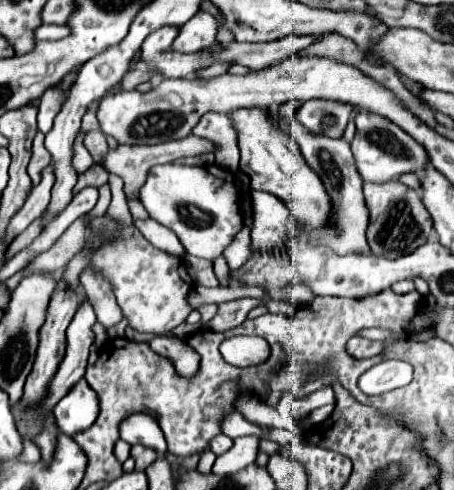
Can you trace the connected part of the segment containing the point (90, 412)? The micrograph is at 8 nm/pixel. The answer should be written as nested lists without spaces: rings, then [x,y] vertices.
[[[84,378],[78,380],[78,384],[74,384],[74,388],[54,408],[58,430],[68,436],[90,428],[96,416],[98,416],[98,396]]]

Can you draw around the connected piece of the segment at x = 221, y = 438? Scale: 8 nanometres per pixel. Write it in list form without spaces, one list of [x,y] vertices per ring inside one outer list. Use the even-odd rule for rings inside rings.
[[[218,434],[218,436],[214,436],[214,438],[210,440],[210,450],[212,450],[216,456],[224,454],[230,446],[232,446],[232,440],[230,440],[228,436],[224,436],[224,434]]]

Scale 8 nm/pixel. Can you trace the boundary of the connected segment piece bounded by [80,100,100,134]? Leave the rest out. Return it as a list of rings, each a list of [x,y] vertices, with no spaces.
[[[98,100],[98,102],[94,102],[94,104],[90,106],[90,110],[84,114],[84,118],[82,118],[82,128],[80,128],[80,132],[82,132],[82,134],[86,134],[86,132],[90,132],[90,130],[94,130],[94,128],[98,126],[98,118],[96,118],[98,104],[100,104],[100,100]]]

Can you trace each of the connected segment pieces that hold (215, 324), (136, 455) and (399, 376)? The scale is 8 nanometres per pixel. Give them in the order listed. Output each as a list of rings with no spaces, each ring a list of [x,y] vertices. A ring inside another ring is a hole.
[[[238,298],[238,300],[218,304],[218,312],[216,312],[214,320],[210,320],[208,328],[210,330],[222,330],[222,332],[236,328],[246,320],[248,312],[252,308],[256,308],[258,304],[260,304],[260,300],[254,300],[254,298]]]
[[[134,444],[132,450],[130,450],[130,456],[136,460],[136,470],[144,470],[146,466],[150,466],[160,454],[146,448],[146,446],[140,446],[140,444]]]
[[[384,360],[370,368],[360,378],[360,388],[366,394],[382,394],[398,386],[406,386],[412,380],[412,366],[400,360]]]

